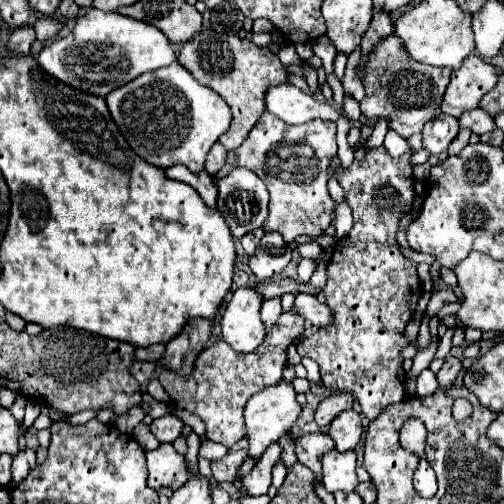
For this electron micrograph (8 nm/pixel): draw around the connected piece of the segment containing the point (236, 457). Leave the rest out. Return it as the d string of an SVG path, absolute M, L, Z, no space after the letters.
M230 450L224 458L220 460L212 460L212 476L222 482L222 480L228 480L232 482L236 478L236 472L238 472L238 466L246 460L246 450Z

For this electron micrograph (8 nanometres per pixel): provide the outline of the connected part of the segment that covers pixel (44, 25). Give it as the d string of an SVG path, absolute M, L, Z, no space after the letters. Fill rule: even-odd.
M38 18L34 22L34 30L38 40L50 40L52 36L58 34L58 28L62 28L62 22L58 22L56 18Z

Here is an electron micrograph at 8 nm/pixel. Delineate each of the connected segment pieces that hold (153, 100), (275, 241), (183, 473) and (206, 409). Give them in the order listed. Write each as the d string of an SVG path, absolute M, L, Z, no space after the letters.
M178 62L116 88L106 96L106 104L122 136L142 160L160 168L182 164L190 172L204 168L210 146L228 130L232 120L228 104L212 88L196 82Z
M266 232L256 252L250 256L248 266L258 280L270 280L290 264L290 258L292 250L284 242L284 238L278 232Z
M162 444L158 450L146 452L146 462L148 462L150 488L170 486L172 490L178 490L190 478L184 456L178 454L172 444Z
M284 312L274 324L274 328L266 332L264 342L252 354L238 354L224 340L218 340L204 352L200 352L194 370L190 374L180 374L180 372L176 374L172 370L162 370L158 380L176 406L204 420L208 440L232 448L238 440L244 438L242 412L248 398L260 392L262 388L274 386L282 380L282 370L286 368L288 362L288 346L302 332L304 332L304 318L296 316L294 312Z

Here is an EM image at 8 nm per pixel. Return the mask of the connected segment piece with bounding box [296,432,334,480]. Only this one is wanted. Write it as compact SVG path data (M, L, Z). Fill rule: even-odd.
M316 432L316 434L304 434L296 440L296 456L298 456L298 462L308 466L314 474L316 480L320 480L320 472L322 472L322 464L320 464L320 458L326 450L334 448L332 440L322 434L322 432Z

